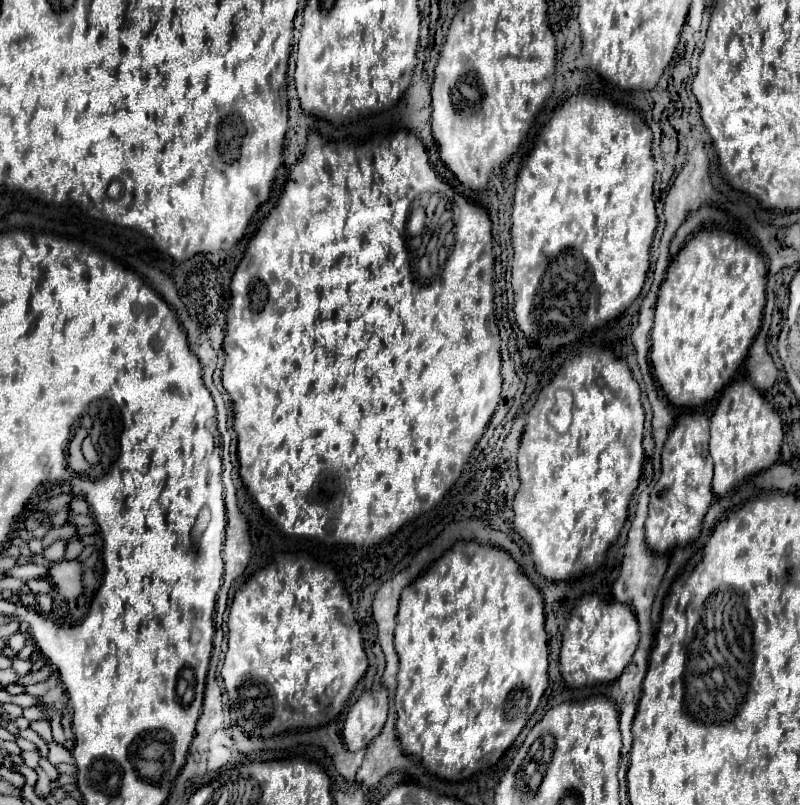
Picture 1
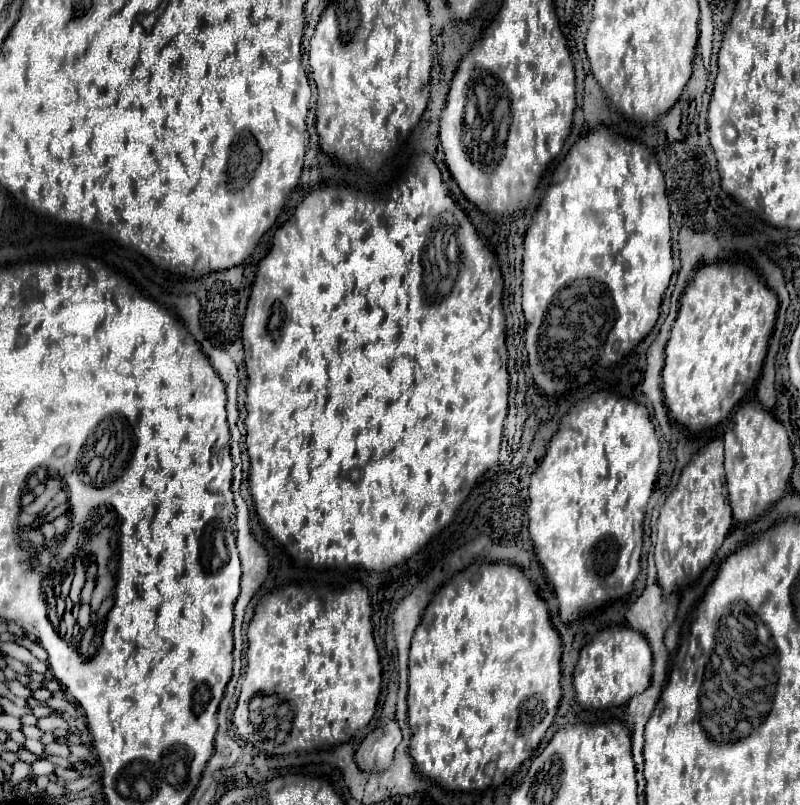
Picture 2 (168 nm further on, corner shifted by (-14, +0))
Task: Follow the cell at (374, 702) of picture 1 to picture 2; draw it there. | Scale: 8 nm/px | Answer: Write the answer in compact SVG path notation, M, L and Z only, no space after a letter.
M386 720L370 736L364 738L356 752L356 764L362 772L384 772L394 760L394 750L402 734L396 720Z

